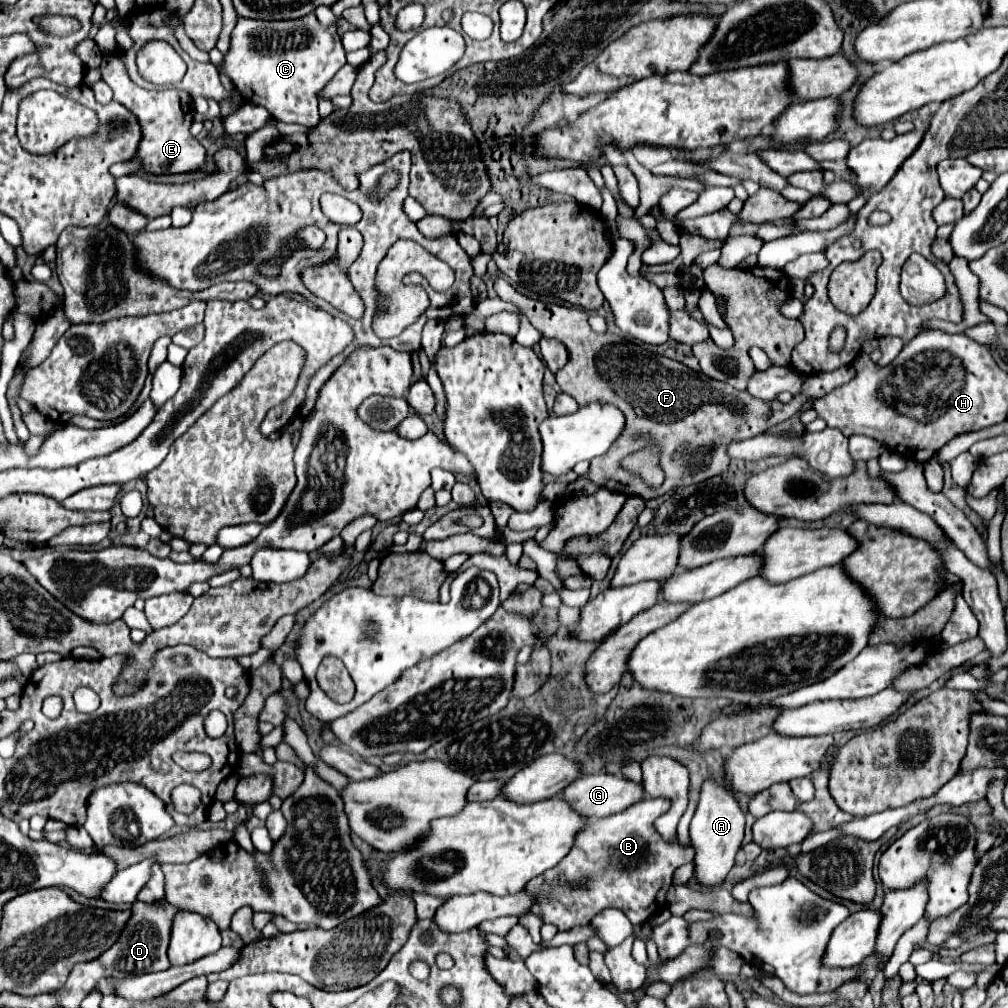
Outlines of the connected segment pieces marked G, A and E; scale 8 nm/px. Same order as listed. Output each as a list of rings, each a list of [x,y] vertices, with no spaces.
[[[592,773],[592,775],[582,775],[564,791],[564,799],[570,803],[570,807],[576,807],[580,815],[588,815],[588,819],[600,819],[600,817],[610,817],[614,813],[620,813],[628,809],[630,805],[646,799],[646,791],[640,783],[634,783],[630,779],[624,779],[622,775],[612,775],[612,773]]]
[[[706,779],[702,789],[700,789],[700,801],[698,809],[694,813],[694,819],[690,823],[690,839],[692,845],[696,847],[696,877],[702,885],[718,885],[726,879],[728,871],[734,865],[734,857],[740,849],[744,837],[744,813],[738,805],[736,795],[718,785],[712,779]]]
[[[104,55],[100,65],[102,79],[114,91],[114,99],[128,107],[144,127],[144,139],[140,141],[136,157],[142,159],[142,171],[148,173],[186,173],[200,169],[206,159],[206,149],[200,145],[196,137],[190,135],[190,125],[194,121],[194,103],[186,91],[166,89],[166,91],[146,91],[138,87],[126,71],[120,55]]]

